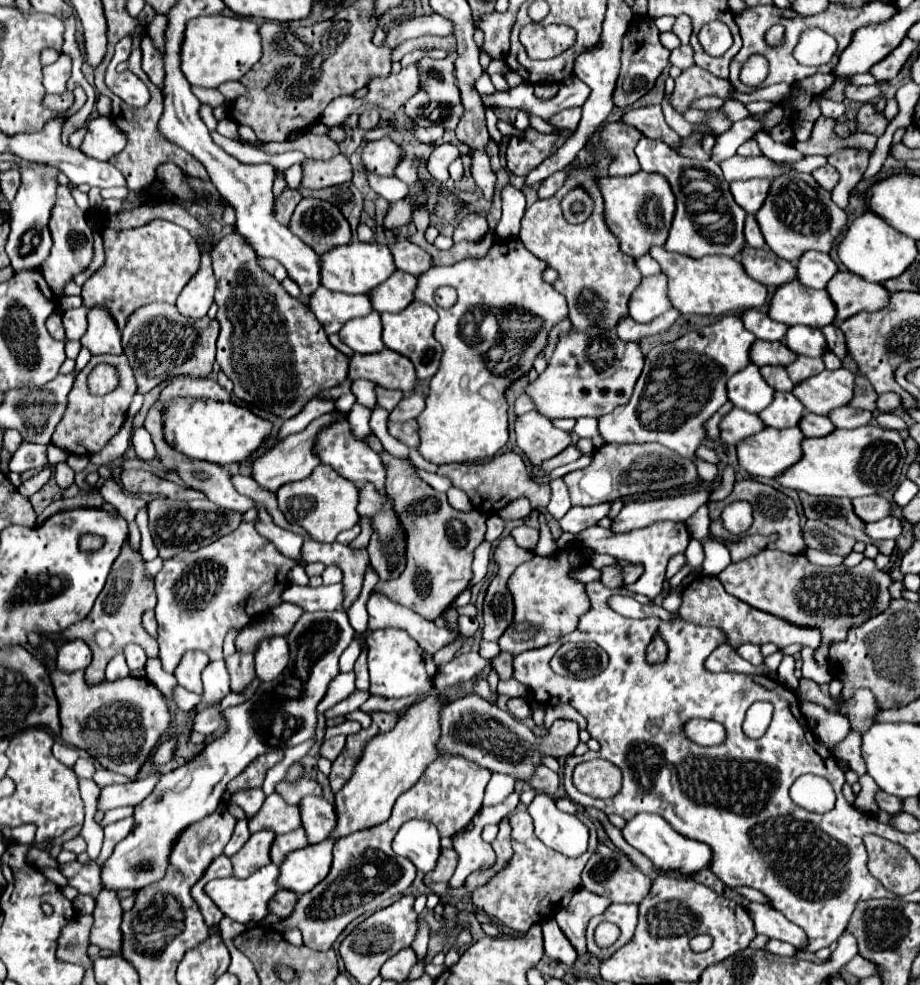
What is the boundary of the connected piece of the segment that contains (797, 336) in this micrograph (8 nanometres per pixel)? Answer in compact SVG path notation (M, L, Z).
M791 326L785 344L799 356L809 358L821 358L827 352L827 342L821 330L809 328L809 326Z

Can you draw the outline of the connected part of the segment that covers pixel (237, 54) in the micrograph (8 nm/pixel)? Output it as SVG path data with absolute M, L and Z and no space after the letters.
M201 16L189 20L185 30L185 42L181 48L181 70L193 86L217 88L227 80L239 80L261 58L259 26L251 18L239 16Z

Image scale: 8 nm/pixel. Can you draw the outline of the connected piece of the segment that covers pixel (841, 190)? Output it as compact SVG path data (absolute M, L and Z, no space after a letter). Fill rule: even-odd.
M845 148L845 150L839 150L839 152L831 154L827 160L828 164L835 166L840 176L838 184L831 190L833 202L839 208L847 208L853 188L857 186L857 182L861 180L863 172L867 170L869 152L867 150Z

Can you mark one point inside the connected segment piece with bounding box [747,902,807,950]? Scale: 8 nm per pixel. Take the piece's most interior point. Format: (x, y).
(772, 923)

